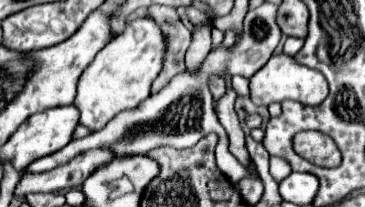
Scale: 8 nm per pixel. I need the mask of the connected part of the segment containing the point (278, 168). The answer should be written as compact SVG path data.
M270 156L270 174L272 174L272 178L274 178L276 182L284 180L290 172L292 172L292 170L290 170L290 164L288 164L284 158L280 158L280 156Z

